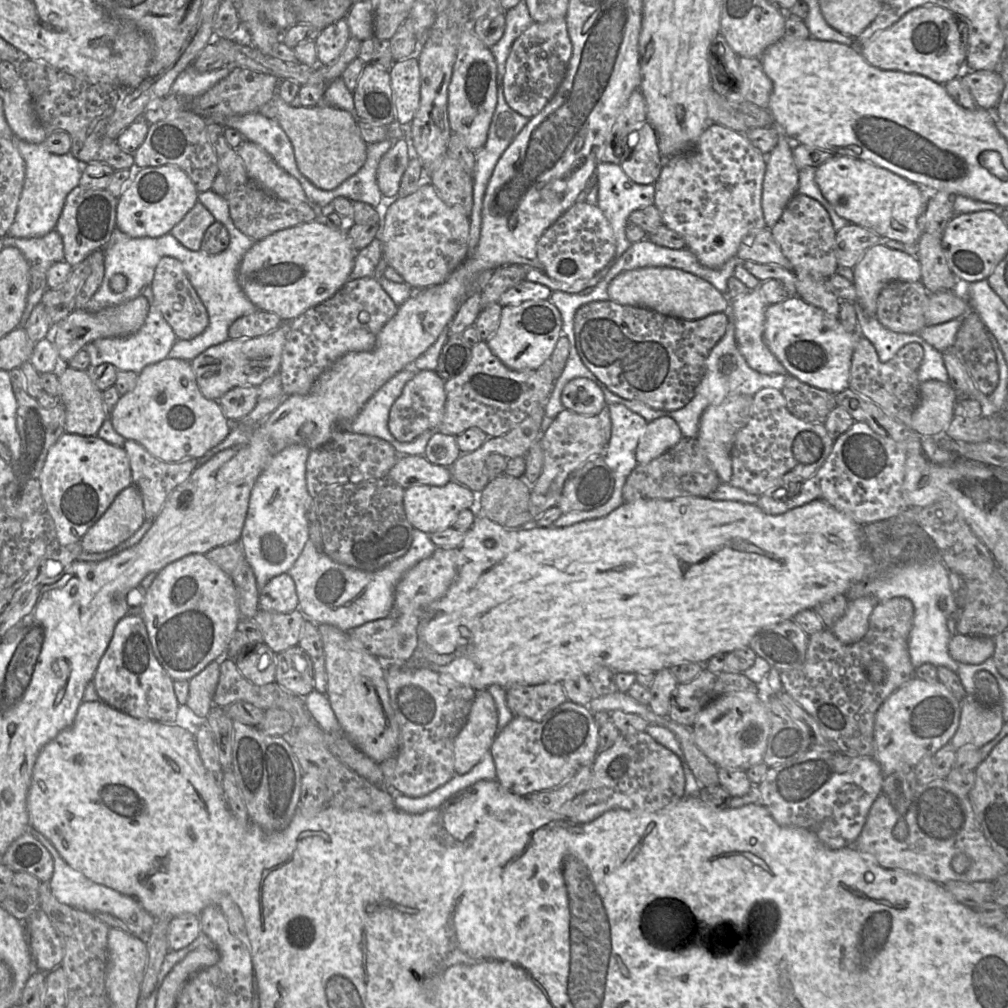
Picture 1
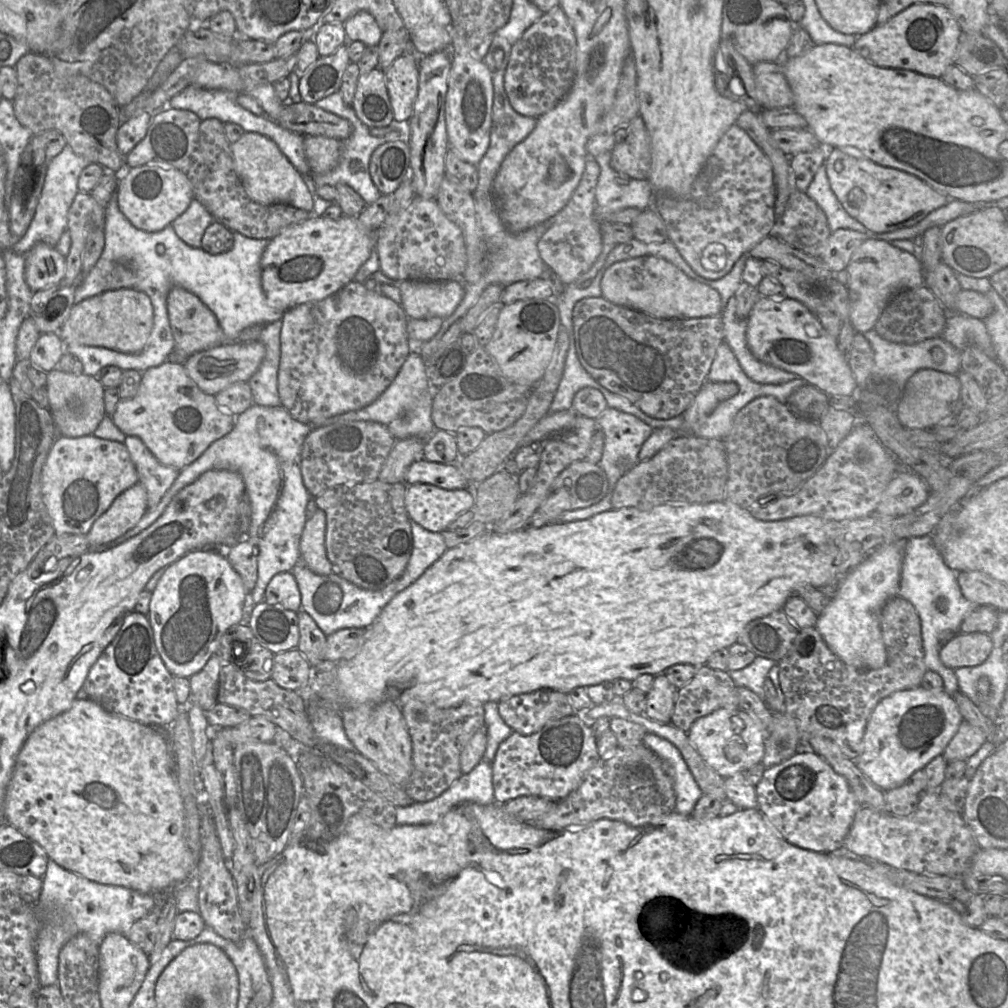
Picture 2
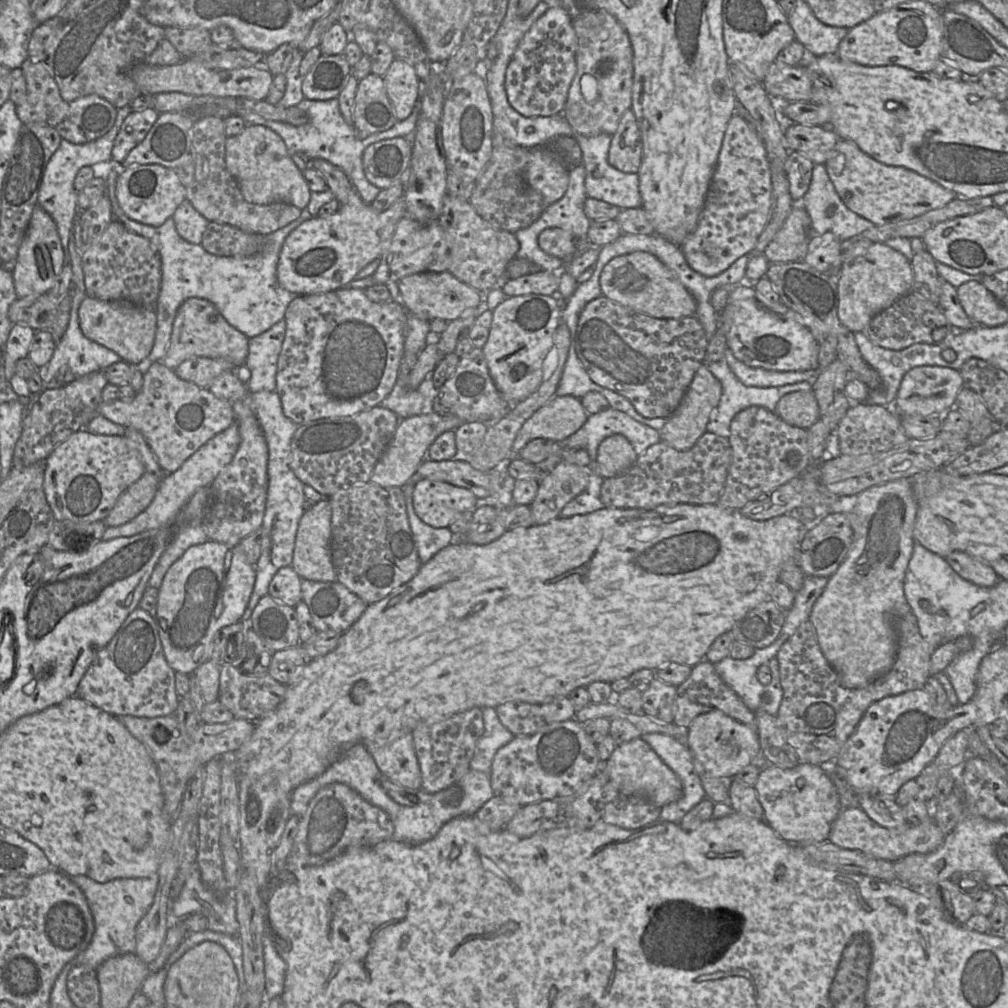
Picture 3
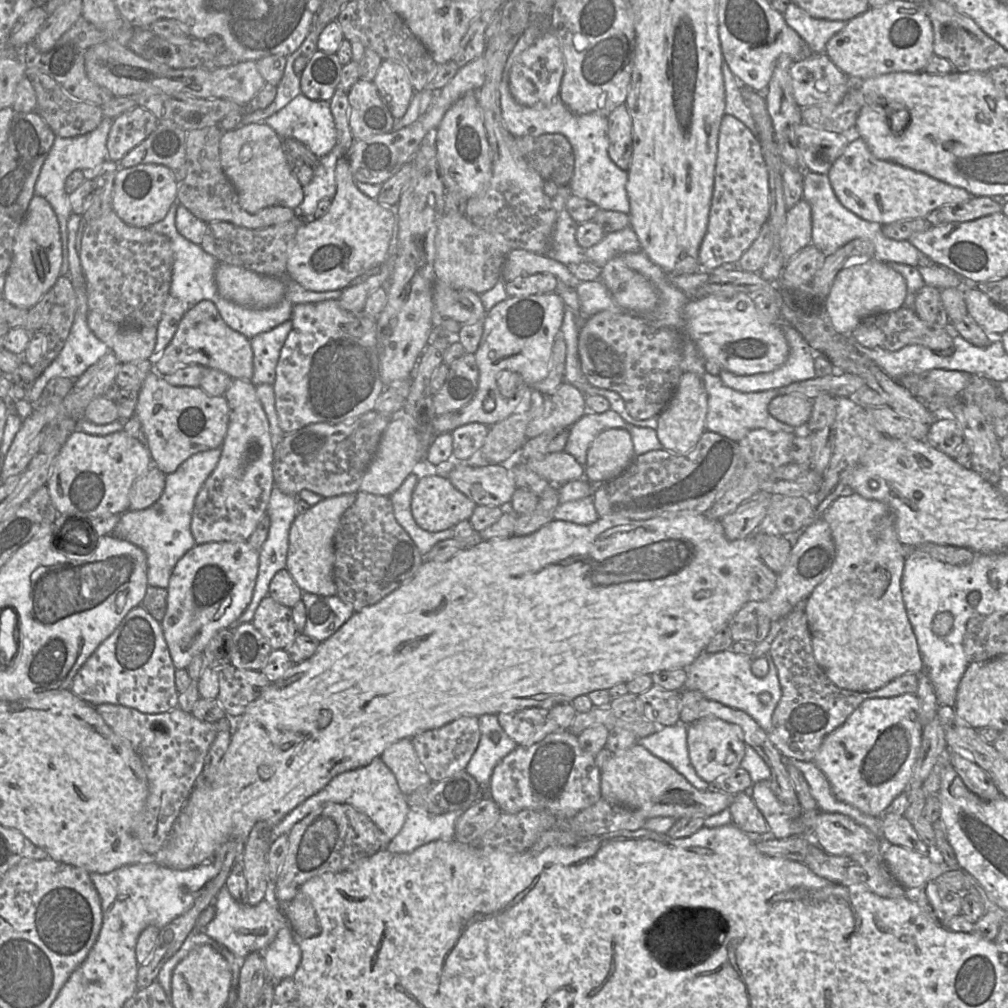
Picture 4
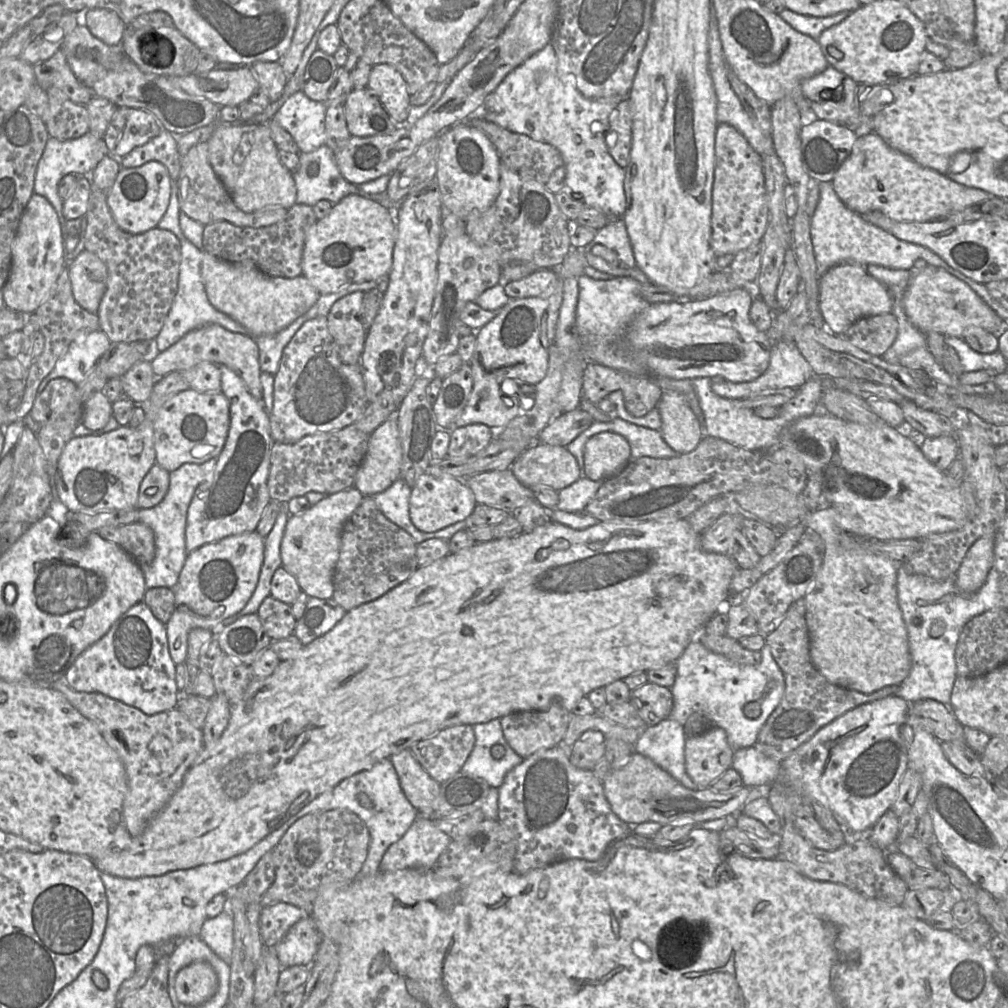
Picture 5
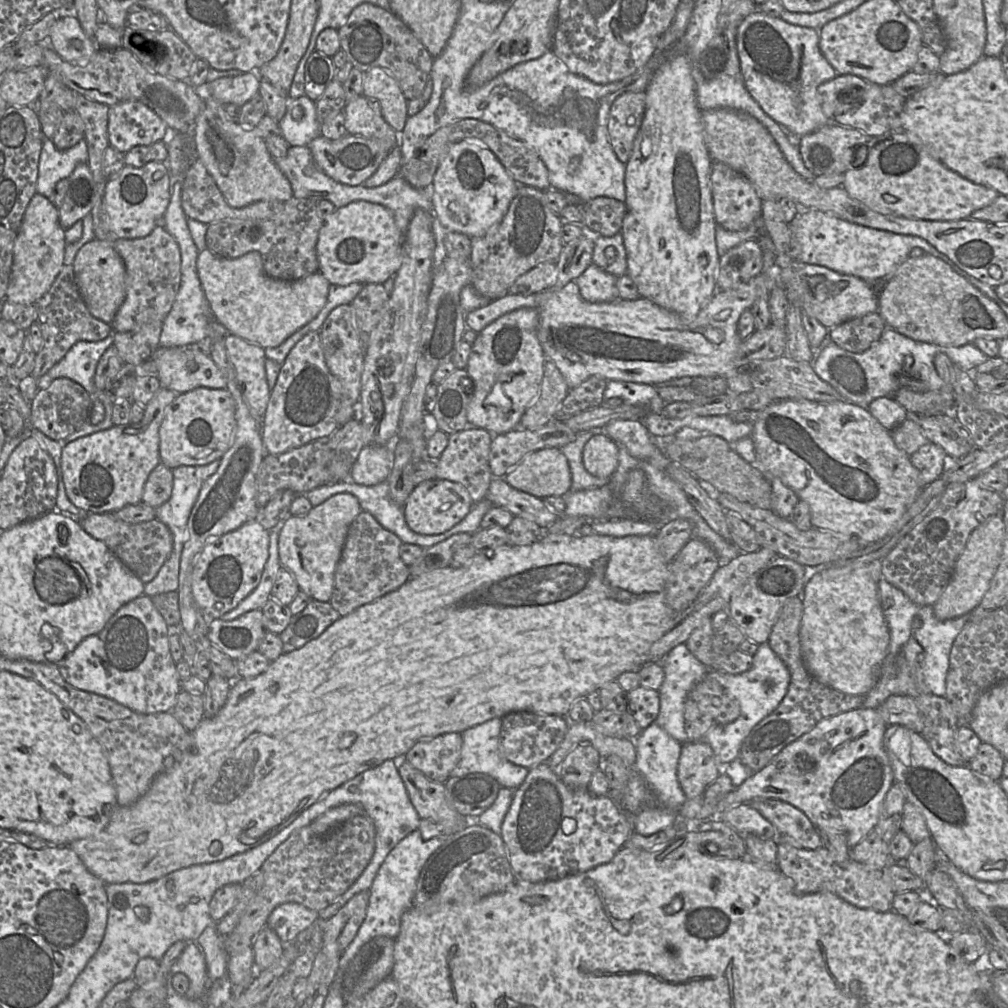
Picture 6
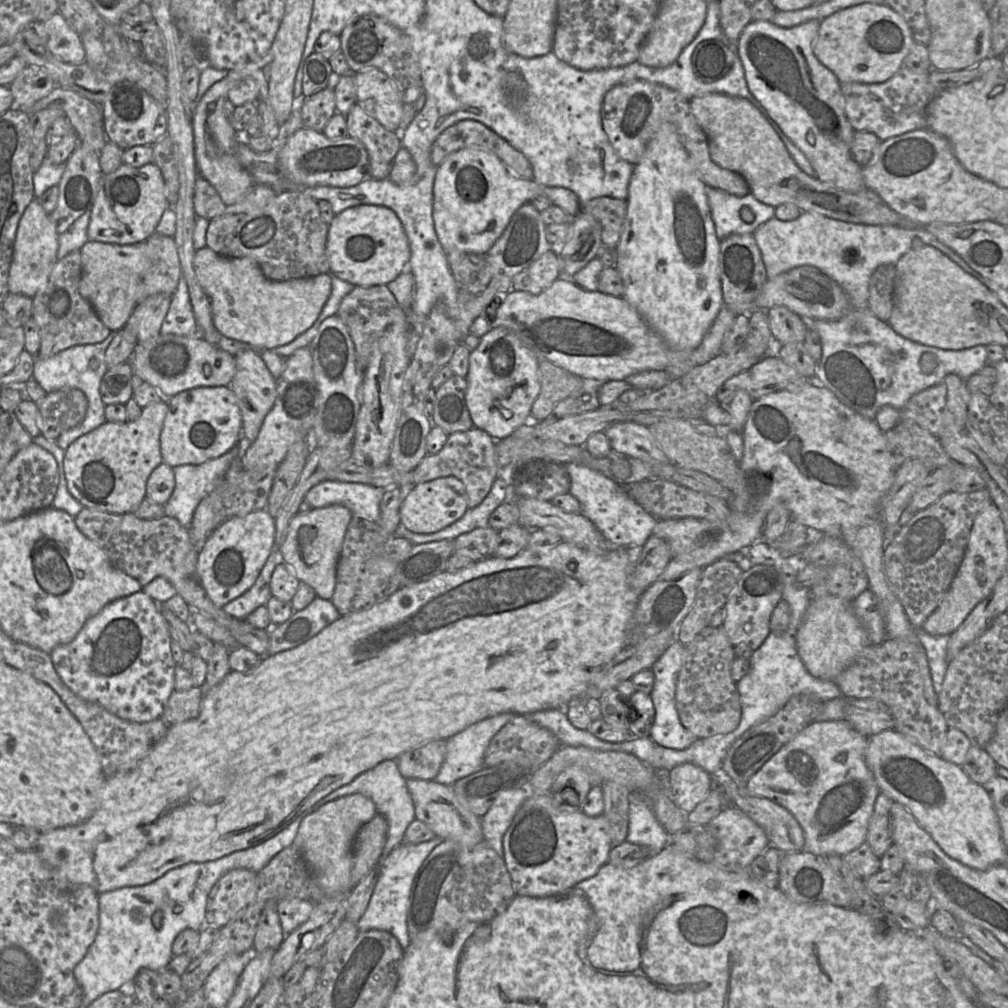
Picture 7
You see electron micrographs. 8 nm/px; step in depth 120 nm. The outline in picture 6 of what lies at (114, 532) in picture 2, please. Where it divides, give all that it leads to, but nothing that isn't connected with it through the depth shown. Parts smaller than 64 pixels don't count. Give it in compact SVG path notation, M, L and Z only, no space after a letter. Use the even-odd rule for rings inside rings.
M160 462L148 476L142 502L154 508L164 504L171 497L173 480L173 470Z

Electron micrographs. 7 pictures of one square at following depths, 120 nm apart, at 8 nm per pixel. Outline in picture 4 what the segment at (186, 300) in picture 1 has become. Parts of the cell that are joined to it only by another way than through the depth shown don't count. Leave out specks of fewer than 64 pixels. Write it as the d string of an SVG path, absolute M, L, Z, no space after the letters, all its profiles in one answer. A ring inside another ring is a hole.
M202 300L182 317L172 340L160 355L148 358L154 370L161 376L175 372L191 364L217 369L232 379L251 381L253 375L253 351L250 339L231 329L222 319L217 307L210 300Z

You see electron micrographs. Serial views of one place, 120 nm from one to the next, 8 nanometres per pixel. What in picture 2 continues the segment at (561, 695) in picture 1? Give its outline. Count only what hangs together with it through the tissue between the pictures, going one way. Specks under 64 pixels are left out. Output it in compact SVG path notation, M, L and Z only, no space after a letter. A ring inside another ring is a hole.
M539 689L498 703L504 722L522 735L531 735L554 721L575 713L568 695L553 689Z

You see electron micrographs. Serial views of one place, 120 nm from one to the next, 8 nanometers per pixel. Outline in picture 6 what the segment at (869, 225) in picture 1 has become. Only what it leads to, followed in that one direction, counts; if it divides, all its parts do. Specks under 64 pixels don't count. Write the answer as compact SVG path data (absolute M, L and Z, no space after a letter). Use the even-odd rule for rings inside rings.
M903 130L874 136L866 143L868 157L865 164L844 173L843 187L850 197L883 214L896 214L910 219L954 221L970 218L971 214L991 204L1000 194L993 188L976 184L947 168L933 158L926 149L915 144Z

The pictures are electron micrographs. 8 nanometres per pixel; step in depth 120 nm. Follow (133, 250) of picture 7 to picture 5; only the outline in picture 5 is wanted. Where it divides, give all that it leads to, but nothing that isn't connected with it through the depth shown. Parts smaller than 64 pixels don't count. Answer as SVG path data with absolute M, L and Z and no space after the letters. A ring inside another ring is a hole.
M83 250L68 265L75 301L90 313L97 314L106 290L107 267L94 253Z

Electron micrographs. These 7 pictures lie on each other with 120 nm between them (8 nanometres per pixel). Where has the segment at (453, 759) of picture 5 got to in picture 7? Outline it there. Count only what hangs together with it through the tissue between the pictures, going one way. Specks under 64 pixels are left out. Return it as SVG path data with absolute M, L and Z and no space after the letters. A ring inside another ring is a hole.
M433 740L400 755L396 760L405 779L434 780L446 755L446 740Z

